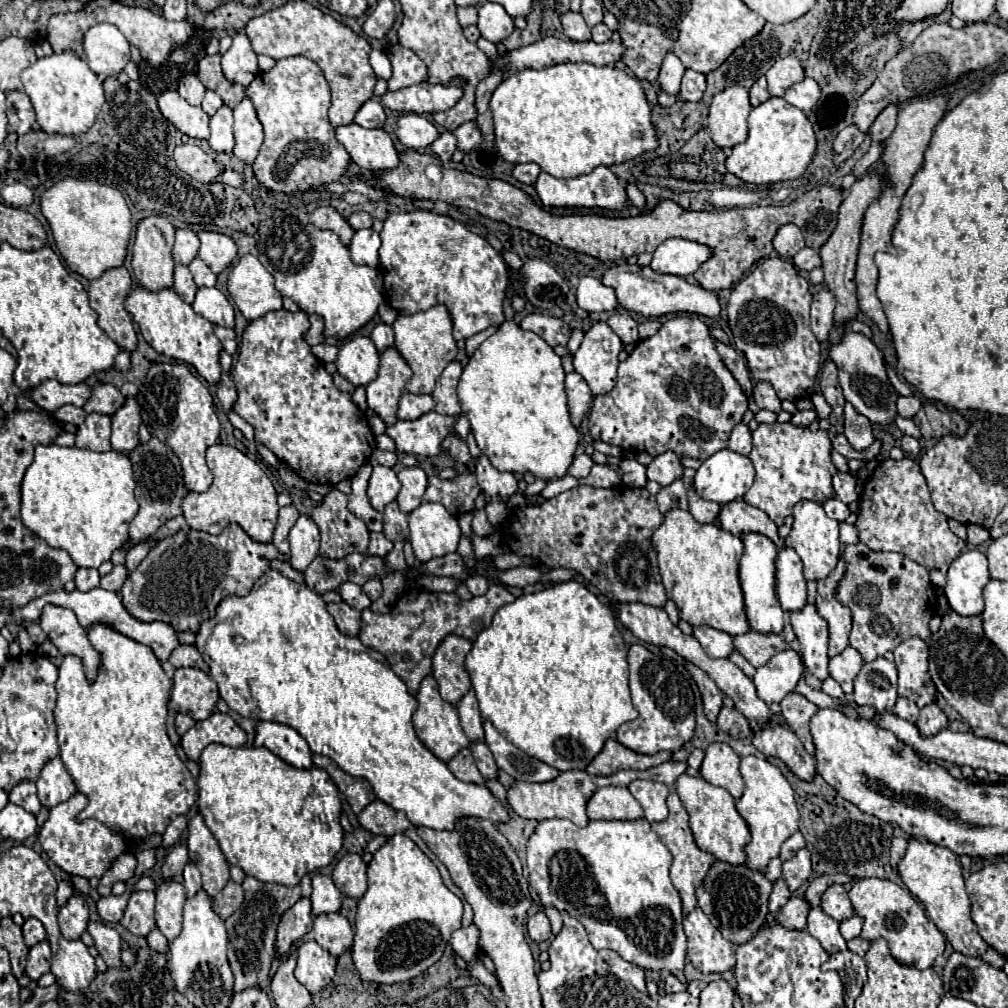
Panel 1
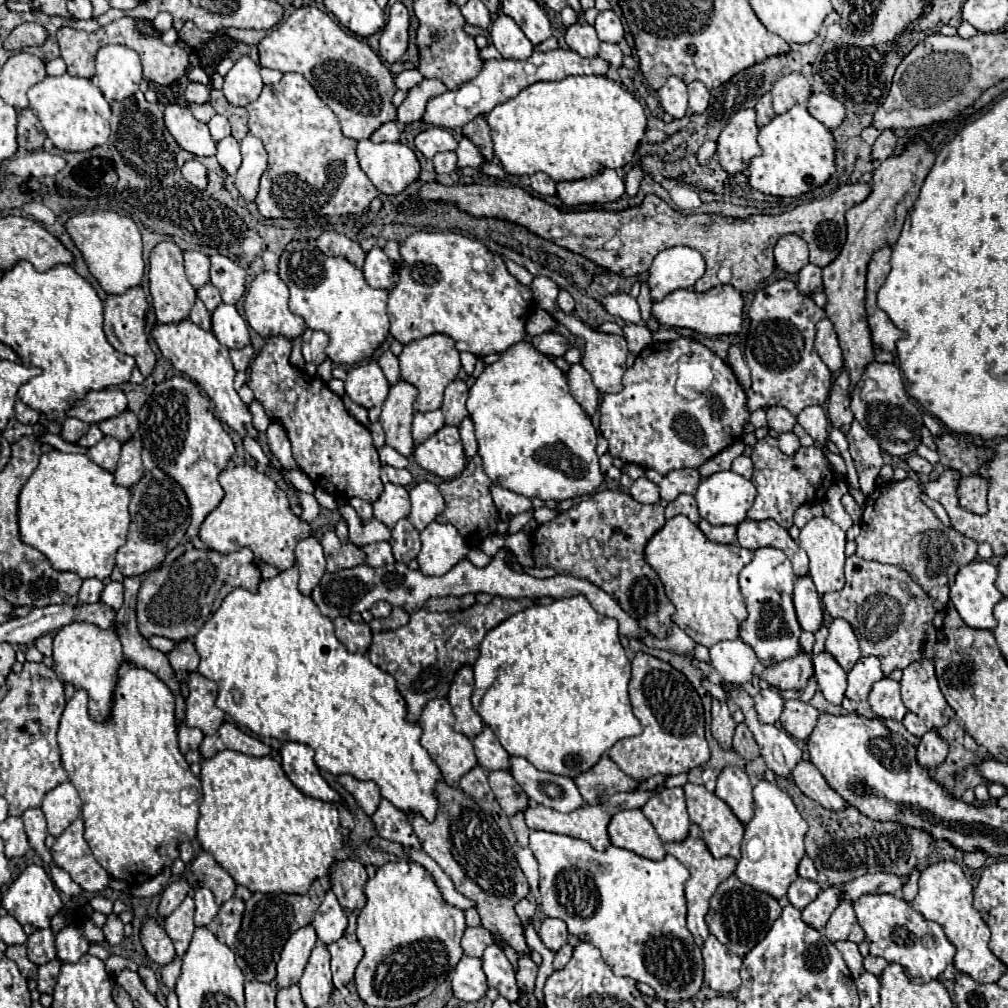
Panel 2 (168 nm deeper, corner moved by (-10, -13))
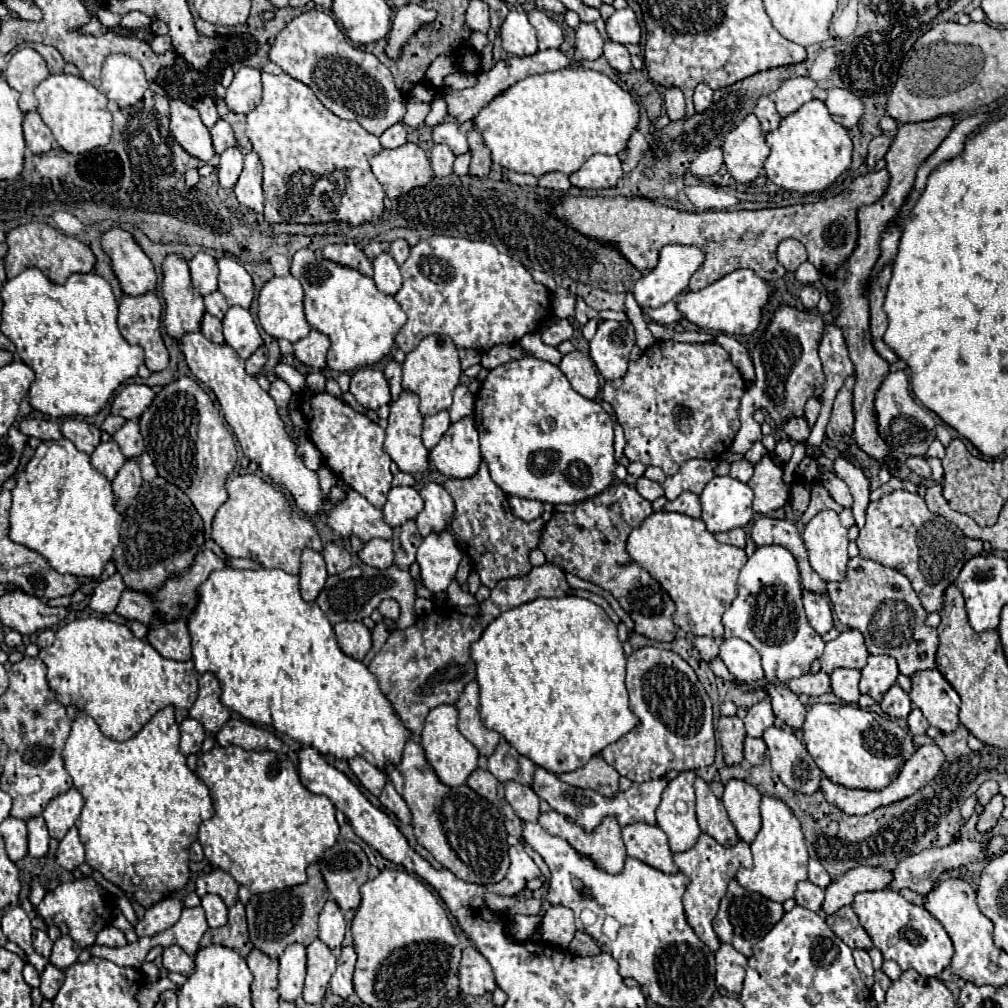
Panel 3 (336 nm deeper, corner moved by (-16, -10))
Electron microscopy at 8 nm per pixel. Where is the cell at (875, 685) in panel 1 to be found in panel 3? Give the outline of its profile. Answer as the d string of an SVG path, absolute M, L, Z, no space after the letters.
M892 685L890 691L884 695L884 701L880 703L880 707L890 719L906 719L912 709L912 703L904 689L900 689L898 685Z

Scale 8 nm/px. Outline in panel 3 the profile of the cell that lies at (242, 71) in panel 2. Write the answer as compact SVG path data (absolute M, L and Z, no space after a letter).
M242 67L236 75L232 85L226 91L226 105L232 113L250 113L262 99L262 83L260 71L254 67Z

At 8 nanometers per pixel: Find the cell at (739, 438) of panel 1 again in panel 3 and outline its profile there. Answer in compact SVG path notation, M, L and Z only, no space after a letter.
M744 459L734 461L734 463L730 465L730 477L738 479L738 481L742 481L742 483L748 483L748 481L750 481L752 471L754 471L754 465L748 463L748 461L744 461Z

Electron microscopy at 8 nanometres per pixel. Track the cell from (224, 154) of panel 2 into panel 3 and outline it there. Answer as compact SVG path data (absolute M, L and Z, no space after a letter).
M232 147L220 155L220 165L216 167L220 187L234 187L236 185L240 171L242 171L242 163L244 163L244 157L236 147Z

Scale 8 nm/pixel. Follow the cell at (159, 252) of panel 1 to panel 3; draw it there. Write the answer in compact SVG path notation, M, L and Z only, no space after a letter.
M168 255L162 265L162 271L162 291L166 299L164 325L168 335L180 341L186 333L200 331L202 315L206 311L204 299L192 287L186 259L180 259L180 255Z

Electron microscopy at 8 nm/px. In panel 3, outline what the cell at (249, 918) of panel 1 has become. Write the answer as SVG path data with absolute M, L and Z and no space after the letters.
M312 863L306 869L306 873L308 873L306 883L288 887L282 891L254 895L246 905L250 941L254 943L254 947L260 947L260 951L264 951L266 955L280 957L290 943L308 945L318 937L318 925L316 925L318 915L330 895L328 895L328 887L326 887L316 863Z

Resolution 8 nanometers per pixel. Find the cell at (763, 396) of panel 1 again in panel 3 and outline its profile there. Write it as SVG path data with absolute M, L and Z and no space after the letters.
M790 419L784 425L784 433L790 437L790 441L794 443L804 443L810 435L810 427L806 423L806 419Z

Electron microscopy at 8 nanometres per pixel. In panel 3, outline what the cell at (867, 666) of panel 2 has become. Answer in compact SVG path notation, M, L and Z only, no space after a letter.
M870 655L868 665L862 669L860 691L880 703L884 693L896 683L898 673L900 671L896 659L892 659L890 655Z

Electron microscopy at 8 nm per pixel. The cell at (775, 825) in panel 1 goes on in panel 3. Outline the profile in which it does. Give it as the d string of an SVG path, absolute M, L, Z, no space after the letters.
M764 797L760 805L762 813L762 829L758 831L752 847L754 855L754 867L752 869L740 869L736 875L736 881L752 893L760 893L770 901L784 903L786 899L794 897L796 883L808 879L808 851L804 843L804 835L800 829L800 821L792 813L788 805L774 797Z

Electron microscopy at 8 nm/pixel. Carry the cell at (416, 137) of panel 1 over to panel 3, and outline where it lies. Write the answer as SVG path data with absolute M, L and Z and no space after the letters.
M440 123L440 125L436 125L434 133L432 133L432 139L434 139L434 143L448 145L454 155L468 153L466 135L458 129L456 123Z

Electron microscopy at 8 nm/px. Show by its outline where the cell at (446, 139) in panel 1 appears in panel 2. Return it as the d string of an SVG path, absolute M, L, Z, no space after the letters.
M440 152L434 156L434 170L438 176L446 176L450 172L456 170L456 162L458 162L458 156L456 152Z

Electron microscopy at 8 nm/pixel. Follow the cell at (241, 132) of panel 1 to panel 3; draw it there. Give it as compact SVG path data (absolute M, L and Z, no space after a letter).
M252 151L246 155L242 175L238 183L234 185L234 195L240 201L240 205L262 213L264 207L264 193L262 193L262 167L258 155Z

